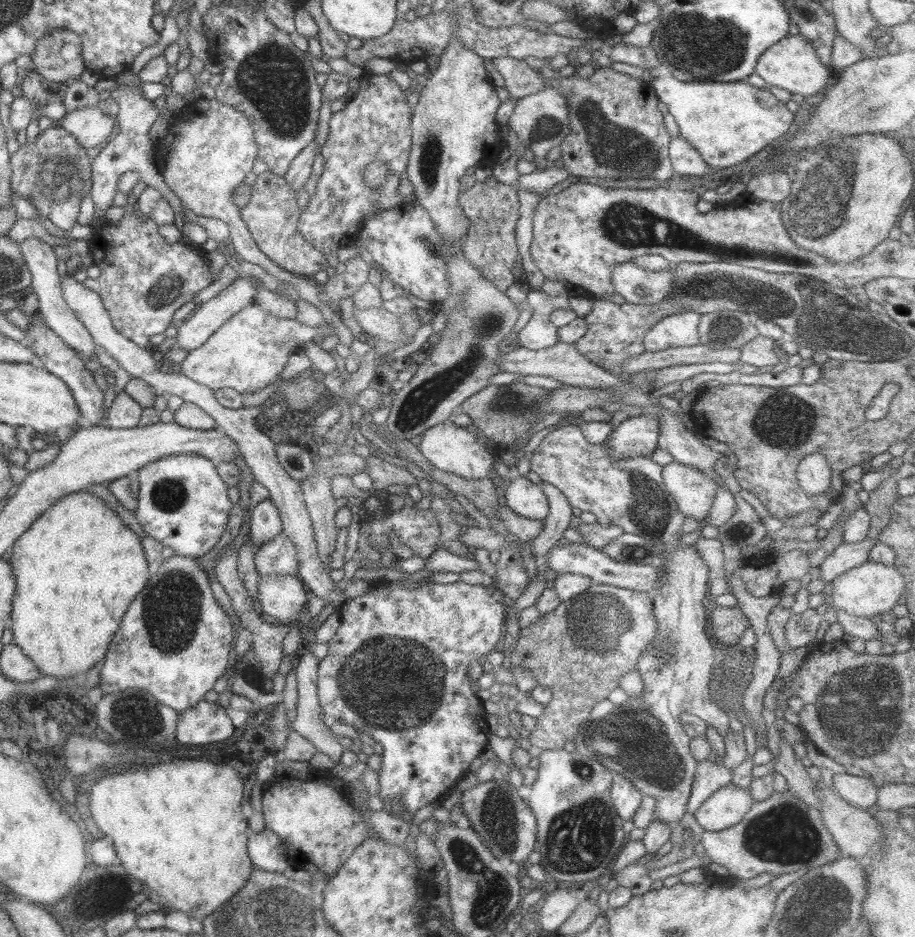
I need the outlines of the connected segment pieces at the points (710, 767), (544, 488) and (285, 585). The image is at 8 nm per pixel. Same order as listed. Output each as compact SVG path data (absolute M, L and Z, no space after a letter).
M702 760L694 762L693 768L696 771L686 802L686 812L692 815L710 794L722 786L731 784L731 770L721 763Z
M544 483L540 488L546 498L548 512L542 519L542 529L531 541L530 551L533 556L544 556L562 538L561 534L567 528L572 516L567 500L557 488Z
M288 575L258 577L257 592L253 600L258 612L277 625L296 625L296 618L303 615L303 606L309 596L301 582Z

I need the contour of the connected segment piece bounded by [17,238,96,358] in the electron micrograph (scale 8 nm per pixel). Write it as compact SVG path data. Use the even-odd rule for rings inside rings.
M27 238L17 244L17 248L24 258L27 270L31 275L30 287L33 294L37 296L38 306L37 312L40 314L42 321L50 328L69 348L72 348L80 357L90 358L94 356L93 349L95 343L92 341L90 334L85 330L85 327L75 318L75 315L62 299L60 289L60 278L57 275L55 266L57 260L51 246L41 242L37 238Z

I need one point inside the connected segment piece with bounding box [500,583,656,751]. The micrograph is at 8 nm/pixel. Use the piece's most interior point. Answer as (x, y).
(579, 650)

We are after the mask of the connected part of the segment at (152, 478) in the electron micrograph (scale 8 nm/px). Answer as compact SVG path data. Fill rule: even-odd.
M181 454L139 468L137 511L134 518L145 537L171 548L177 556L197 560L221 538L231 509L227 486L217 475L215 464L197 455Z

